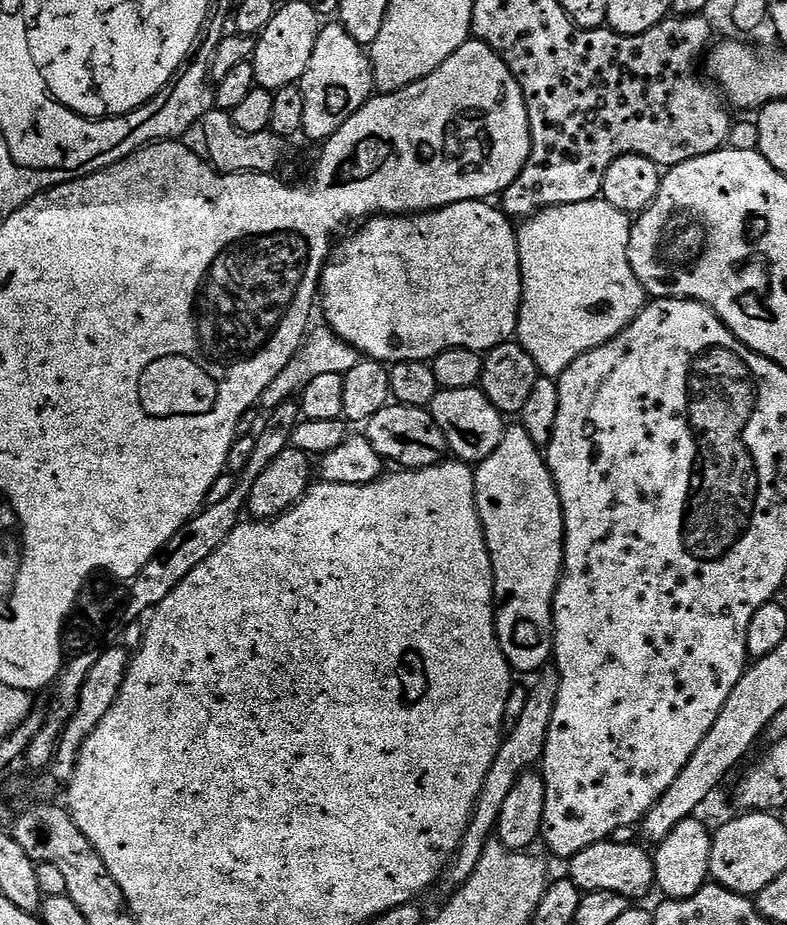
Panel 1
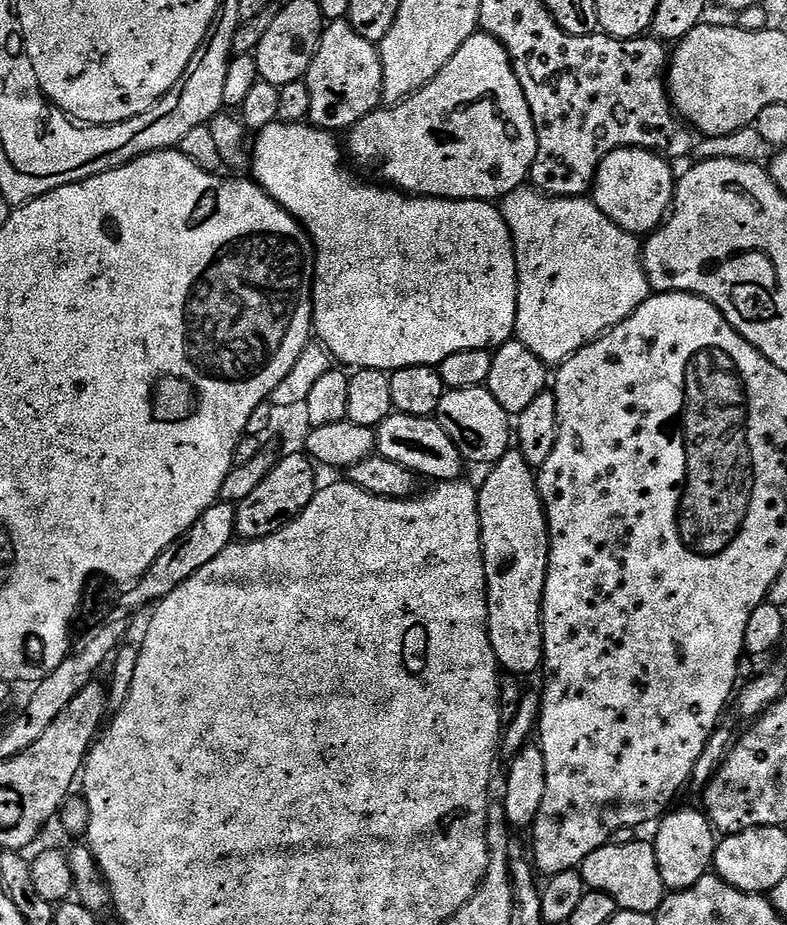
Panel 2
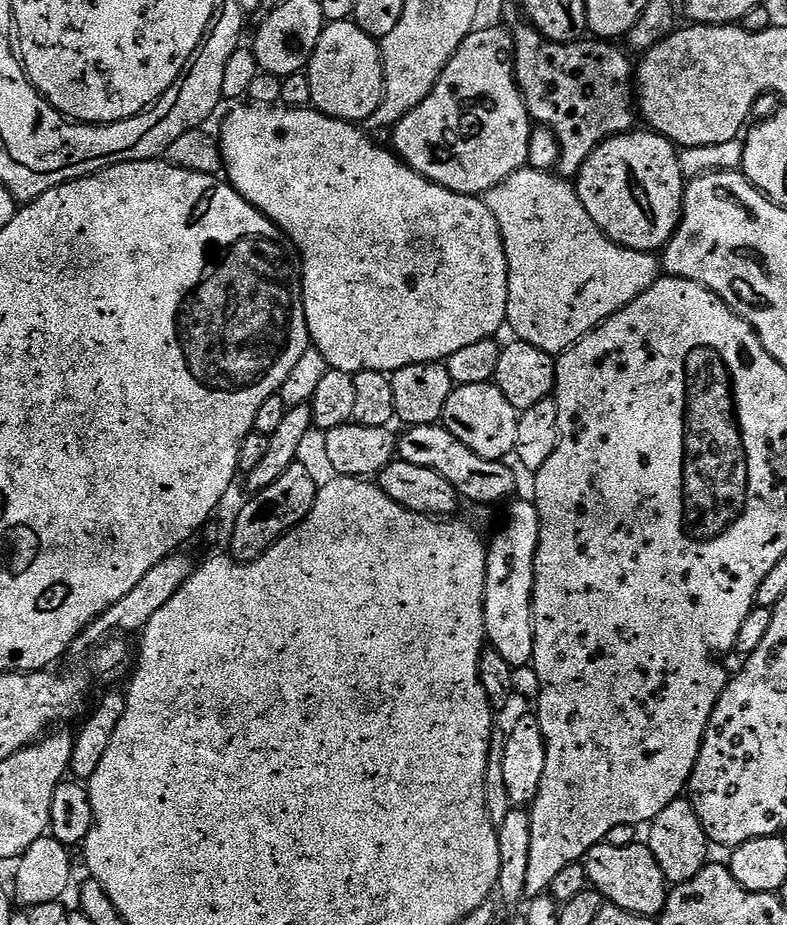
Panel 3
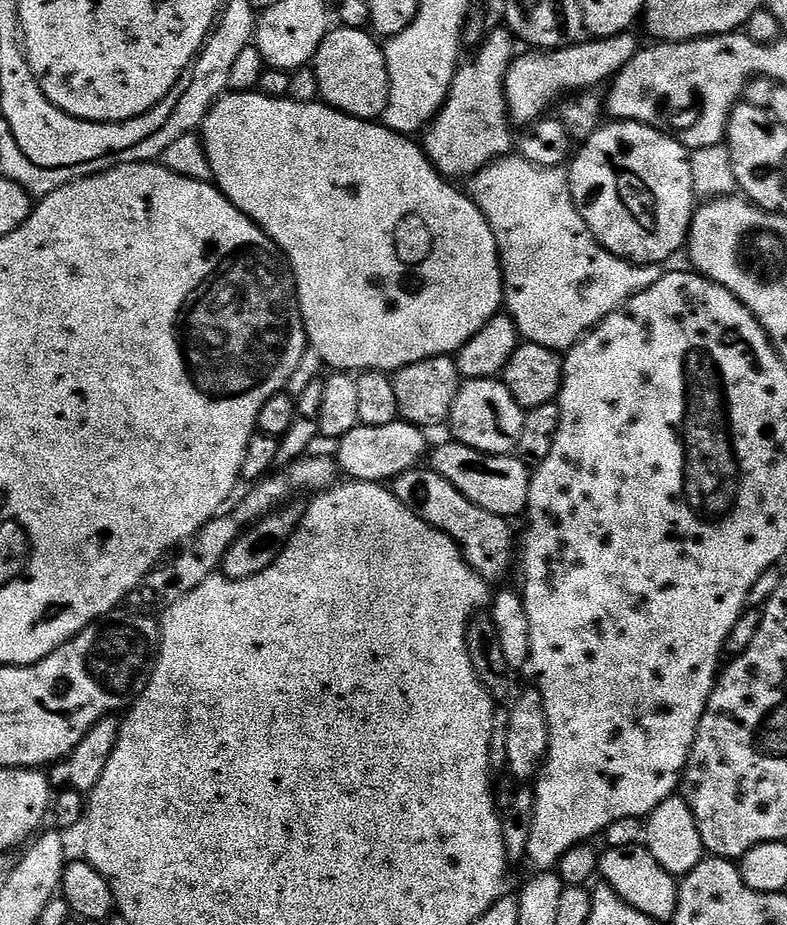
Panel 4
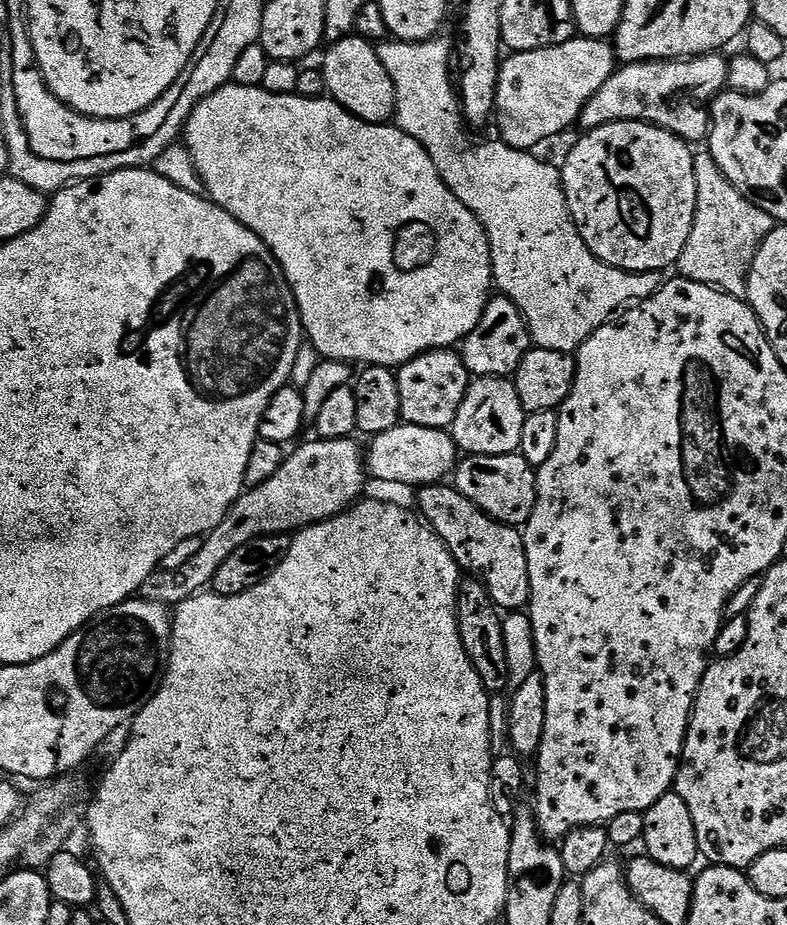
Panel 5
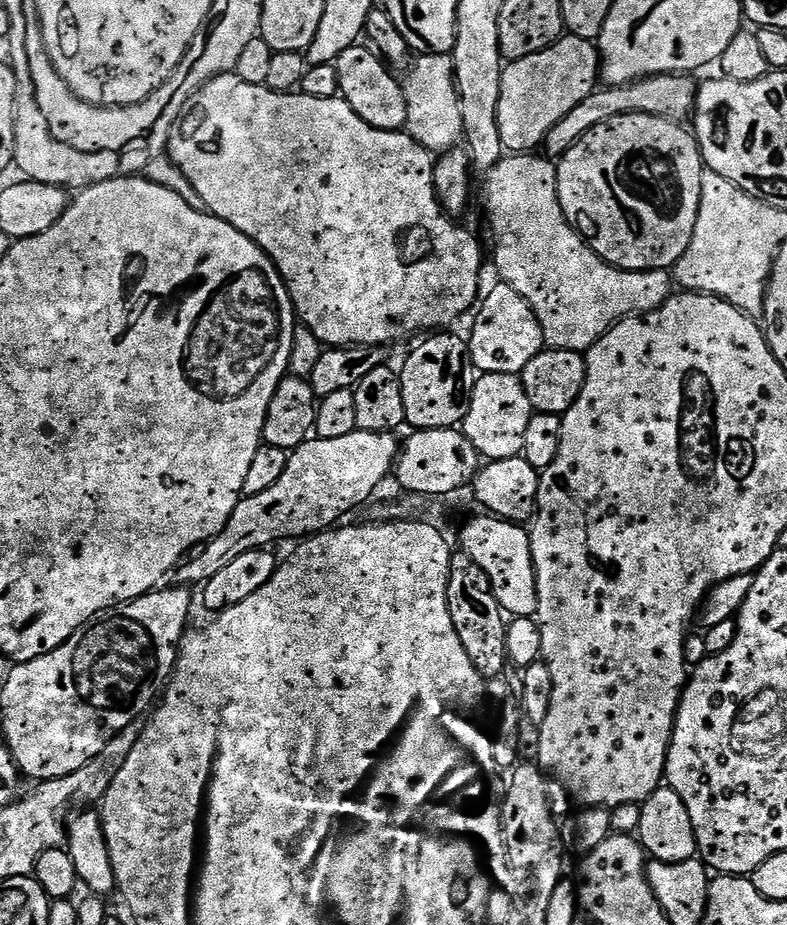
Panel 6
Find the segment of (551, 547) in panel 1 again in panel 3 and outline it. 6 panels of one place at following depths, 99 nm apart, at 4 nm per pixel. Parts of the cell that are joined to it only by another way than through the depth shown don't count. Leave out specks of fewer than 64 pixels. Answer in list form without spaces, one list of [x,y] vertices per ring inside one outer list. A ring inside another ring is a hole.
[[[513,499],[504,512],[500,529],[487,541],[486,586],[484,587],[484,635],[487,643],[513,670],[527,669],[534,654],[532,595],[534,594],[534,558],[540,537],[540,519],[531,499]]]

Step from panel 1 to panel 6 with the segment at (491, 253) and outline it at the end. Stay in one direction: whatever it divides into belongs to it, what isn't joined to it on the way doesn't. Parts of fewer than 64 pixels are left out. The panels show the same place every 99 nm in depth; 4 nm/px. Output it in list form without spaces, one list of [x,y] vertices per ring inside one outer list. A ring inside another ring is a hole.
[[[227,72],[203,84],[188,99],[170,130],[166,155],[178,170],[182,170],[182,174],[186,174],[186,178],[190,178],[190,182],[194,182],[194,190],[198,190],[207,211],[230,222],[234,230],[242,230],[242,234],[249,236],[271,258],[288,288],[299,323],[313,331],[324,346],[389,346],[415,332],[428,334],[458,319],[468,307],[471,309],[477,303],[481,295],[480,271],[484,268],[484,256],[480,253],[480,244],[462,225],[456,224],[460,222],[440,207],[434,190],[433,153],[423,148],[407,131],[391,132],[370,126],[370,122],[358,118],[358,114],[354,114],[352,107],[339,95],[310,98],[296,90],[275,92],[263,84],[242,82],[242,78]]]

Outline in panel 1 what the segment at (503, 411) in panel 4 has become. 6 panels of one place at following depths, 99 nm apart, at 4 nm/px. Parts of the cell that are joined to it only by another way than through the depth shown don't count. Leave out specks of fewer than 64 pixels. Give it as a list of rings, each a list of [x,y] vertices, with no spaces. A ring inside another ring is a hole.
[[[479,387],[462,390],[440,388],[432,399],[430,411],[434,422],[438,422],[438,430],[442,430],[446,438],[451,455],[461,462],[479,462],[490,458],[504,437],[505,413],[499,412]]]

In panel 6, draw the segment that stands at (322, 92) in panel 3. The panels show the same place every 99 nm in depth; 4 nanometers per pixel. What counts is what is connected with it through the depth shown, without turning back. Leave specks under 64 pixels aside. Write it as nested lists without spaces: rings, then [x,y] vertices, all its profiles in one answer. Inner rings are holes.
[[[357,46],[343,52],[336,59],[339,95],[370,126],[378,130],[399,132],[407,125],[406,94],[403,83],[392,77],[393,69],[371,47]]]

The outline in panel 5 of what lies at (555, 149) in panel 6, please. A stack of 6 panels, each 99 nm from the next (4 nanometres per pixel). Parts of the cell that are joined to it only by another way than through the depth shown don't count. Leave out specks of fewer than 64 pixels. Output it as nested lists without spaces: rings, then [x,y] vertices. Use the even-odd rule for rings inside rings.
[[[720,54],[694,56],[690,60],[644,60],[640,64],[617,67],[602,90],[586,102],[578,124],[584,132],[619,120],[643,120],[657,124],[682,140],[695,142],[707,137],[710,127],[710,105],[728,83],[727,59]]]

